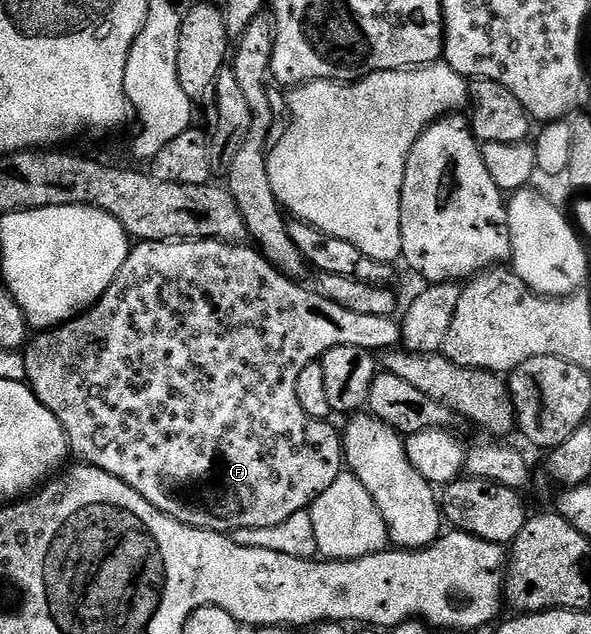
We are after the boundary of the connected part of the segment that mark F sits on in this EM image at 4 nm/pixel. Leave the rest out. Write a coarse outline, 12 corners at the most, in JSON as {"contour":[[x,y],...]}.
{"contour":[[134,244],[23,349],[78,462],[222,535],[335,472],[296,400],[385,315]]}

